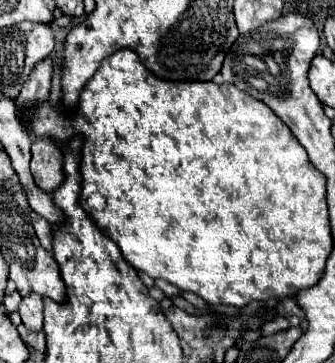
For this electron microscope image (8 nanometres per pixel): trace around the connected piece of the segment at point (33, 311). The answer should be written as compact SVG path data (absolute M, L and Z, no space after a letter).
M35 292L25 296L21 300L19 314L21 314L21 320L27 326L27 330L39 332L43 328L43 300L41 300L41 296Z

